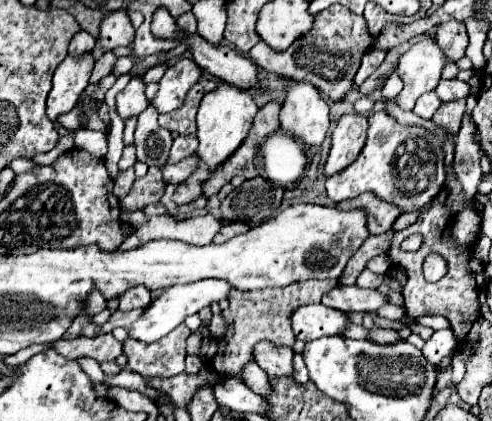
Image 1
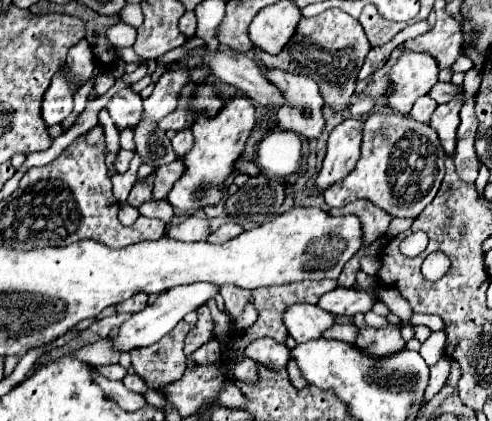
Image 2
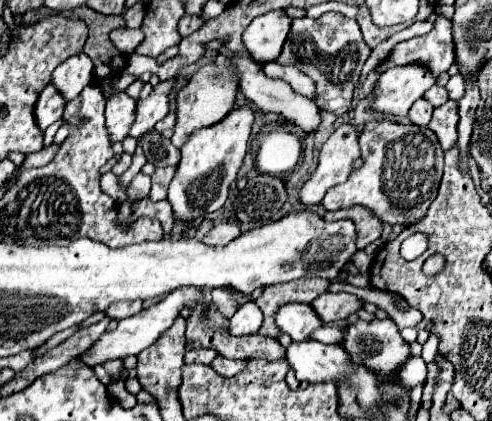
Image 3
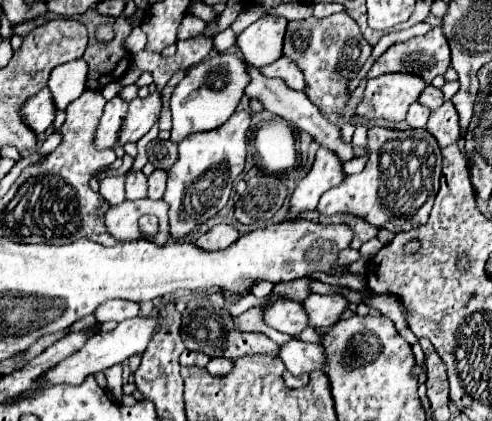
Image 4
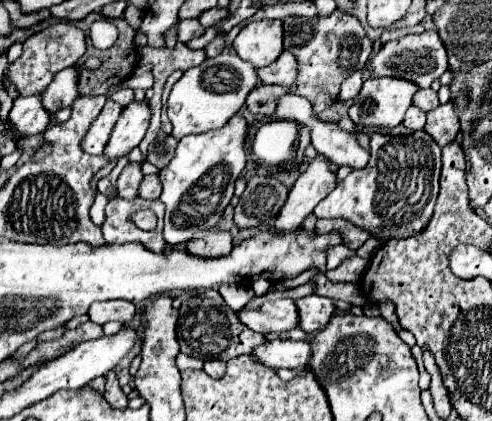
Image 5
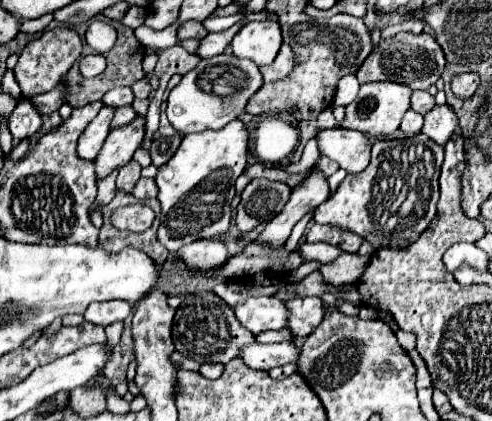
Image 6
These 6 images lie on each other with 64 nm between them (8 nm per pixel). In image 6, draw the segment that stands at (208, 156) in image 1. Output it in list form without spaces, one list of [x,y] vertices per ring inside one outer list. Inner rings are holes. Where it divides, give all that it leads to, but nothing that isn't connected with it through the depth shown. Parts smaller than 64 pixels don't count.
[[[242,120],[228,122],[222,130],[188,134],[182,138],[176,154],[158,168],[156,184],[162,204],[162,222],[158,240],[176,252],[180,246],[198,238],[224,236],[230,226],[230,202],[234,198],[234,182],[248,162],[248,132]]]

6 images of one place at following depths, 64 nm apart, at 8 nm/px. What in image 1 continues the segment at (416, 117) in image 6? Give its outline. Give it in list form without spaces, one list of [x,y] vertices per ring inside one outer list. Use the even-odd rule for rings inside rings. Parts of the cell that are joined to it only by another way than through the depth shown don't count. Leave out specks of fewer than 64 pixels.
[[[426,92],[424,96],[418,98],[416,106],[414,106],[414,114],[418,114],[420,118],[432,118],[432,114],[440,108],[440,98],[436,96],[436,92]]]

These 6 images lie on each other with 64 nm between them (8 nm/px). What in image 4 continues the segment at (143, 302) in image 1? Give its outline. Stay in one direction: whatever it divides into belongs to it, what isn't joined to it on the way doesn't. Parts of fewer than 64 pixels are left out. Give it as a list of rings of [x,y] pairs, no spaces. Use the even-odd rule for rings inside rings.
[[[108,300],[104,304],[100,304],[96,308],[96,318],[98,322],[106,322],[106,320],[114,320],[114,322],[122,322],[128,318],[138,316],[140,304],[136,302],[128,302],[128,300]]]

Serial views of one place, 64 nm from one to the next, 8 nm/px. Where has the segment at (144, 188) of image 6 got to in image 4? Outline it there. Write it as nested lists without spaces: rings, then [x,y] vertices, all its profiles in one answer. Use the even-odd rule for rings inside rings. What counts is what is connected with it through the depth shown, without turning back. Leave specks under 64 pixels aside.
[[[154,170],[148,176],[148,198],[150,200],[160,200],[164,196],[164,188],[166,188],[166,180],[168,180],[168,172],[166,170]]]

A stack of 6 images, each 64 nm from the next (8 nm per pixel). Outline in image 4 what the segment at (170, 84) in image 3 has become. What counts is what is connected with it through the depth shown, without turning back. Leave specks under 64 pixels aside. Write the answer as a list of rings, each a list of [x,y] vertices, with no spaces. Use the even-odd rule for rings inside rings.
[[[156,90],[148,98],[134,98],[130,102],[130,112],[120,130],[120,138],[116,146],[124,146],[126,142],[138,142],[160,118],[162,114],[162,92]]]

